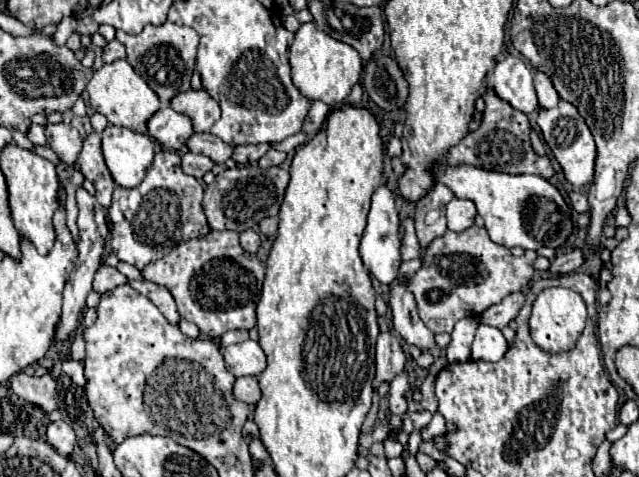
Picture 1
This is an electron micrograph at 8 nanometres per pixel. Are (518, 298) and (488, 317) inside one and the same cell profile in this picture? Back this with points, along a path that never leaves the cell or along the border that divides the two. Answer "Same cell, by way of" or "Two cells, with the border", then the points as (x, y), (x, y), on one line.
Same cell, by way of (496, 320)

